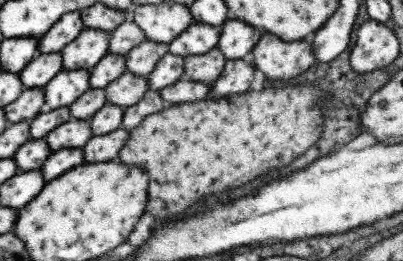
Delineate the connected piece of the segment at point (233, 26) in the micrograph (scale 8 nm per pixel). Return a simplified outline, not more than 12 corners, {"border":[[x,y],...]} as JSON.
{"border":[[231,18],[215,49],[225,60],[252,51],[260,31]]}

